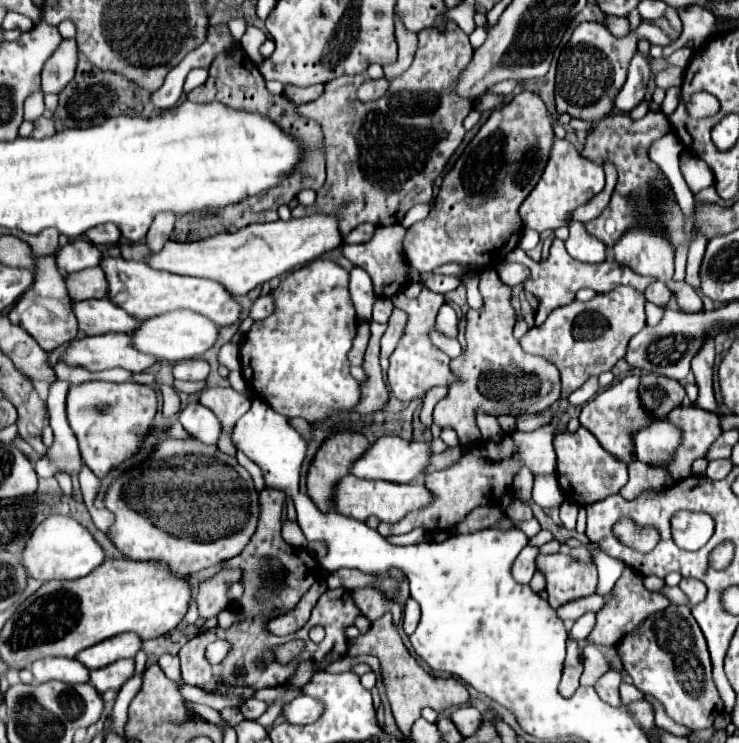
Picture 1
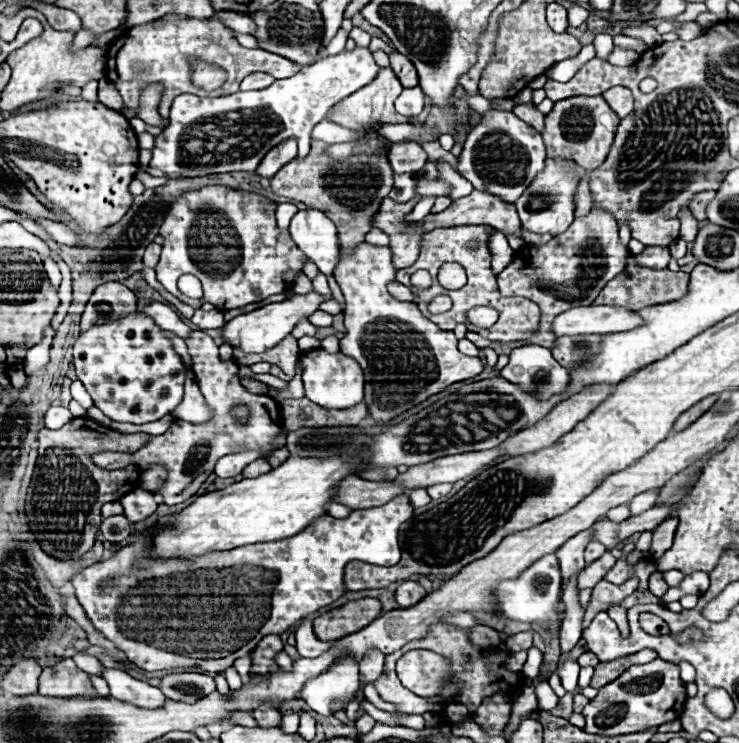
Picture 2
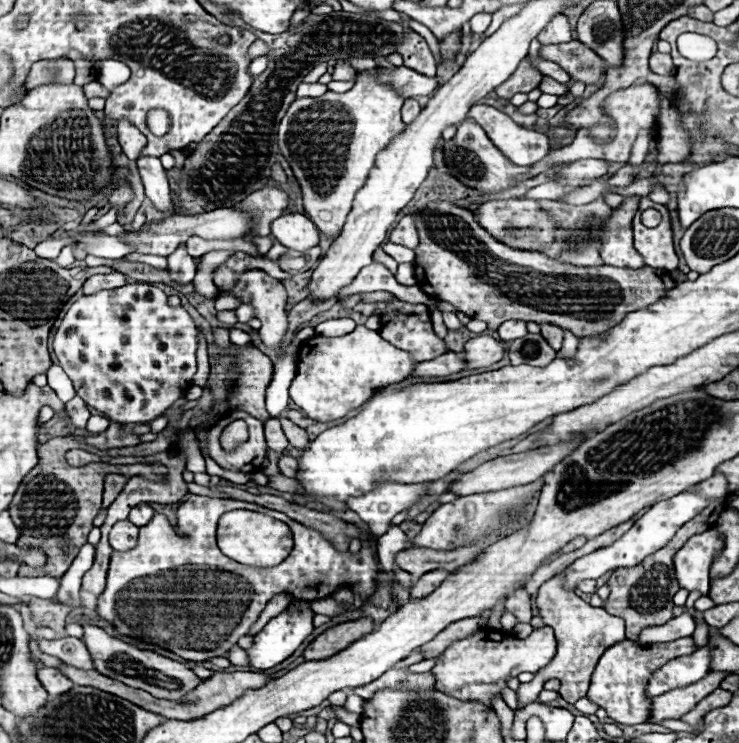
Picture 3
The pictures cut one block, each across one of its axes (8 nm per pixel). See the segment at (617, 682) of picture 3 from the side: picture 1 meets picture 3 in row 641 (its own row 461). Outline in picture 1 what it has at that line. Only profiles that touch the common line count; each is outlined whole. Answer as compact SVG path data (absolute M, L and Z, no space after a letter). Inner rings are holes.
M626 376L624 380L612 384L610 388L602 390L596 394L596 398L592 398L590 402L586 402L582 406L580 412L580 424L590 430L598 442L616 458L624 460L626 464L632 462L634 458L634 446L632 446L632 436L634 432L638 432L640 428L644 428L646 424L650 424L650 416L642 410L640 400L638 400L638 376ZM680 406L670 412L668 422L680 426L684 430L682 444L674 456L674 462L666 466L670 476L674 480L682 480L690 476L690 466L696 458L704 458L714 444L714 440L722 434L722 426L718 422L718 416L712 412L706 412L698 406Z

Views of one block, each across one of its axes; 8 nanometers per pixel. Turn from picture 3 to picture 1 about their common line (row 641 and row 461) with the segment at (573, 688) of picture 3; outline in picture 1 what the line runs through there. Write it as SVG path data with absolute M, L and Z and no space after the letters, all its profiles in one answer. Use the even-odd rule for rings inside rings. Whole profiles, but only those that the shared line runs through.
M580 428L578 432L560 432L554 438L556 448L556 472L558 482L562 486L562 492L566 500L572 500L580 506L588 506L594 502L600 502L612 494L618 494L620 488L628 482L628 468L622 460L614 458L610 452L602 448L602 444L596 442L596 436L588 432L586 428Z

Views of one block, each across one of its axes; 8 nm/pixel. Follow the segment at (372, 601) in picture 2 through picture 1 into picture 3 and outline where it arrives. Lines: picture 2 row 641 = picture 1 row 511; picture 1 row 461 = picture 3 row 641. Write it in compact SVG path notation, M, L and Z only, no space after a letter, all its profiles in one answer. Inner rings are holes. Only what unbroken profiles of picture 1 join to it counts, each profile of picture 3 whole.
M360 618L354 622L338 624L326 630L324 634L320 634L314 642L310 642L308 648L304 650L304 658L306 660L326 660L334 656L336 652L342 652L344 648L348 648L352 642L360 640L362 636L370 634L372 628L374 628L374 622L370 618Z

